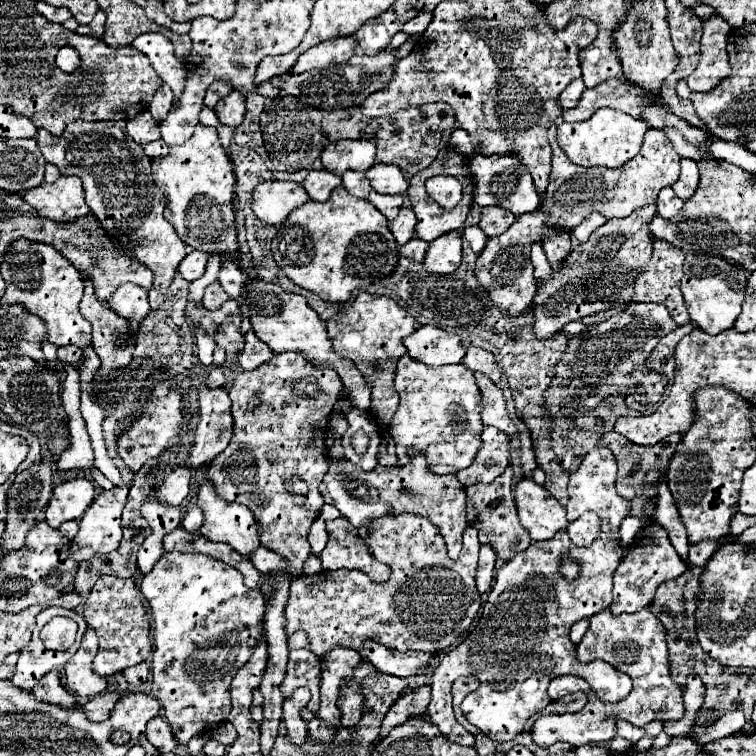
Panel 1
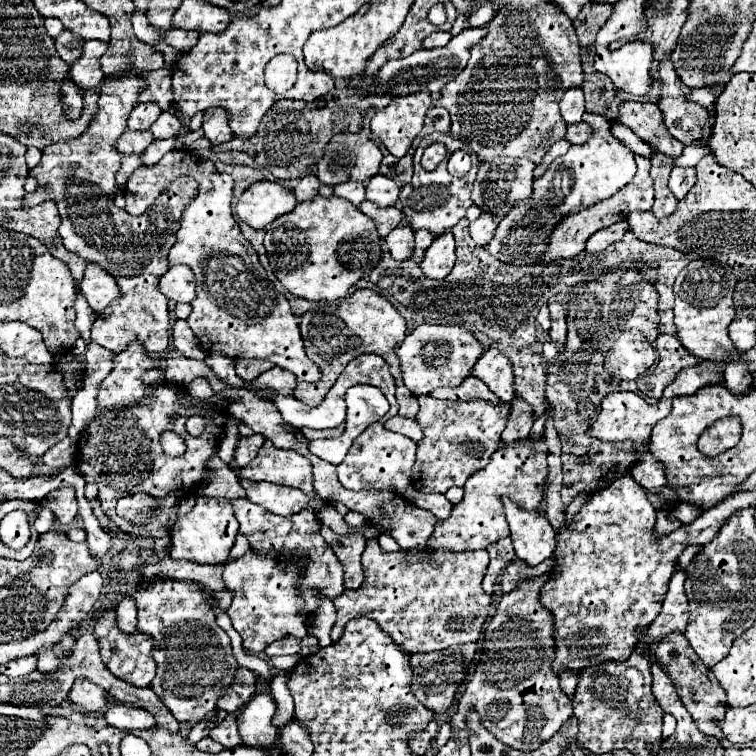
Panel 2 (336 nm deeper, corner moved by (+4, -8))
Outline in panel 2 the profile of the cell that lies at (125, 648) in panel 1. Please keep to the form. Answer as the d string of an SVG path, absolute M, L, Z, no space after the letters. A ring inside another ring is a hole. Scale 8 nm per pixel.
M106 609L102 611L100 619L96 619L96 627L94 627L94 635L100 643L100 655L102 661L106 663L106 667L122 681L134 685L134 687L150 687L154 675L156 675L156 663L152 659L152 639L140 631L126 635L118 629L116 625L116 611L114 609Z

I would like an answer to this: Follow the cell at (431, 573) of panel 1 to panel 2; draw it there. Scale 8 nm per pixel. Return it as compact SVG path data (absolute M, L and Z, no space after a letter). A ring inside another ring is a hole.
M376 539L366 543L362 553L364 583L360 589L346 589L334 599L338 619L332 627L332 641L340 639L344 625L356 615L372 617L406 653L436 651L452 645L478 641L490 617L492 595L482 589L488 567L488 551L396 551L386 553Z

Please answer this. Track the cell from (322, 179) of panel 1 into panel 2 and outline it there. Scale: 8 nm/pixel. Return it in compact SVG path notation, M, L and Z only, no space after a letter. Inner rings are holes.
M306 175L306 177L300 179L300 183L296 185L294 197L298 199L298 203L308 201L308 199L314 199L314 197L318 195L318 187L320 187L318 177L316 177L316 175Z

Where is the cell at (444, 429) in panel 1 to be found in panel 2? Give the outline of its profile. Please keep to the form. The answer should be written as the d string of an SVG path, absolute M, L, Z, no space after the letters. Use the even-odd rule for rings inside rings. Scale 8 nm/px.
M428 395L418 397L420 409L416 413L416 423L422 427L424 437L416 443L416 463L412 467L412 479L410 483L422 491L422 493L446 493L450 487L464 487L466 479L474 475L476 471L484 469L488 465L490 455L500 447L500 435L506 427L510 405L506 403L490 403L484 399L472 399L472 401L442 401Z

